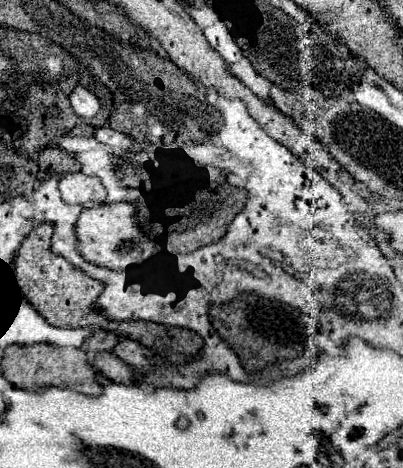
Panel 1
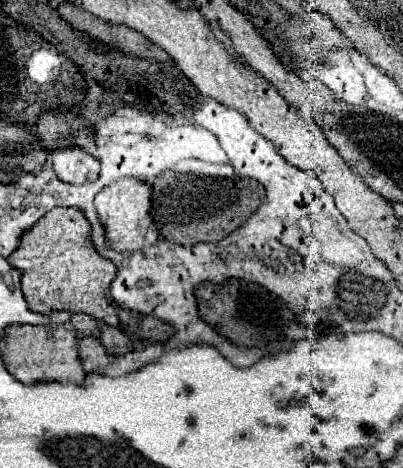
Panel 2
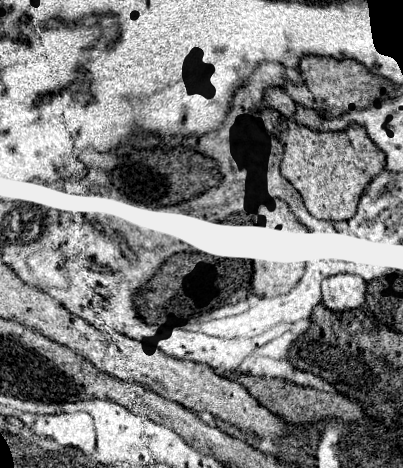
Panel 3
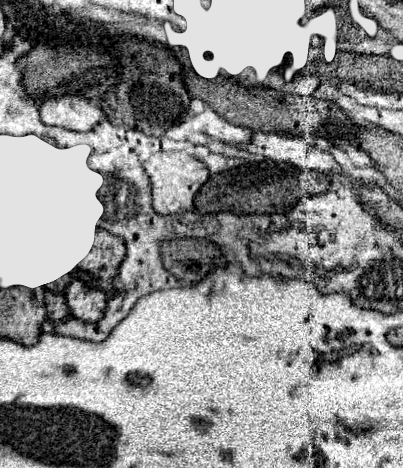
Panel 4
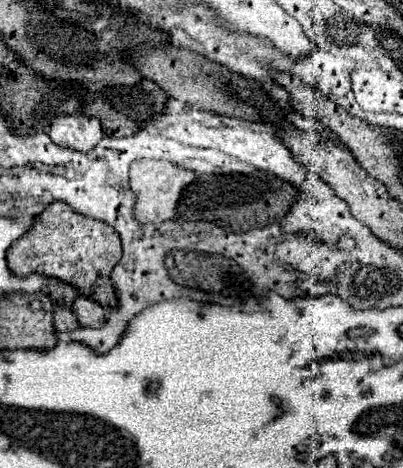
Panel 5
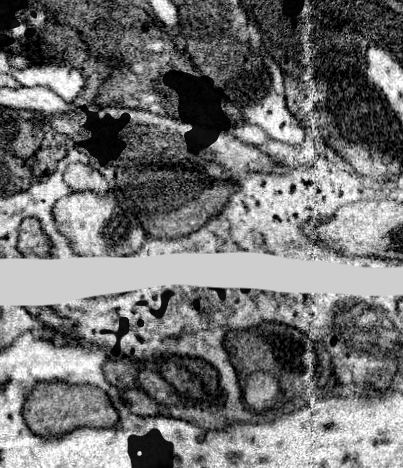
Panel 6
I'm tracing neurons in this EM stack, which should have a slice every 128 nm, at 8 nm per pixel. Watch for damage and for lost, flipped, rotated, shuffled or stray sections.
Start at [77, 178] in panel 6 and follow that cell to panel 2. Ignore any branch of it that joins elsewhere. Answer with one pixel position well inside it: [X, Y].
[71, 165]

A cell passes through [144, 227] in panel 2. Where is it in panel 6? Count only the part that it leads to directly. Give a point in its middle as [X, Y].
[96, 226]

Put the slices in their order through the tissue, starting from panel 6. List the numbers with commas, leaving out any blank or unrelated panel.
6, 1, 2, 3, 5, 4

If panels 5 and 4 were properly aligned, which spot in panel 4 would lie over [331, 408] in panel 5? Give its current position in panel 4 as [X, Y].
[325, 412]

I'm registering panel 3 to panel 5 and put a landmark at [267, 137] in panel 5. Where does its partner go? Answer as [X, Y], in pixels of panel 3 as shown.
[168, 361]

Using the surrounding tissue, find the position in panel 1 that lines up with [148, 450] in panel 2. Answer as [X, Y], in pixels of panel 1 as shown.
[154, 451]

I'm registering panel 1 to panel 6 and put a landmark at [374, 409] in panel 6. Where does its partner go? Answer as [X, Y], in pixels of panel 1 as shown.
[377, 393]

